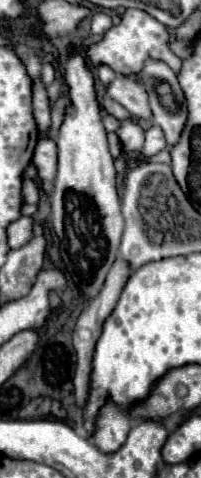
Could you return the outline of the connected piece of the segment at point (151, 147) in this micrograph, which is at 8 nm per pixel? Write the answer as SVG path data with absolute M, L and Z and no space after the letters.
M151 126L151 128L145 132L145 144L143 144L143 148L141 148L141 154L143 154L145 158L151 158L151 156L155 156L157 152L161 152L163 148L167 148L163 130Z

